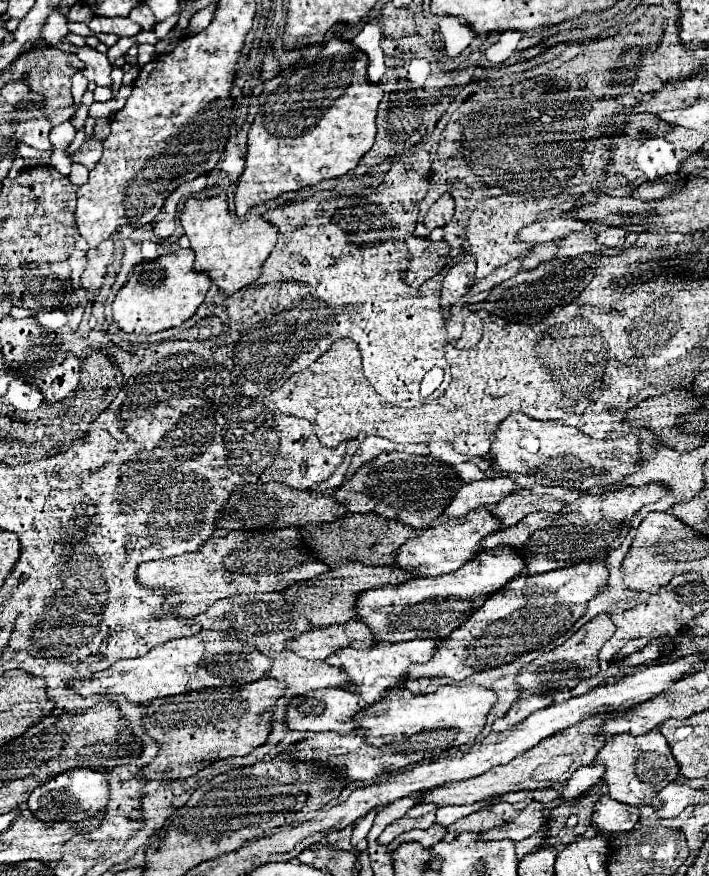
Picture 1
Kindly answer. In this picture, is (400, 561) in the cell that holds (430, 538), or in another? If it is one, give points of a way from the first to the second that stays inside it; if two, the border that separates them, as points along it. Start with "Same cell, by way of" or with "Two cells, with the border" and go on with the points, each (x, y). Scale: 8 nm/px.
Same cell, by way of (412, 560)

